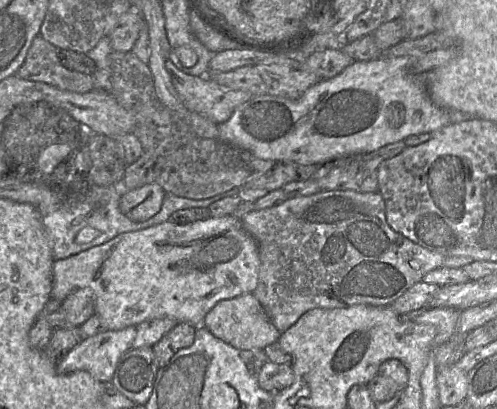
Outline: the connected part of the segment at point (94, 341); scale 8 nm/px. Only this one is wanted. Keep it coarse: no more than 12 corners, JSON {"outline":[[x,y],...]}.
{"outline":[[136,325],[81,342],[56,365],[109,385]]}

